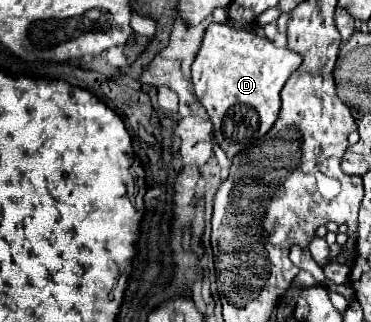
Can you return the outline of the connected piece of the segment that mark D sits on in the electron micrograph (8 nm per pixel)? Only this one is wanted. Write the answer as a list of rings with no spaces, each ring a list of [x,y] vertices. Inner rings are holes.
[[[211,23],[191,65],[191,83],[199,103],[209,113],[219,147],[233,159],[239,149],[261,139],[277,121],[279,93],[289,75],[301,65],[301,55],[273,45],[261,33]]]

